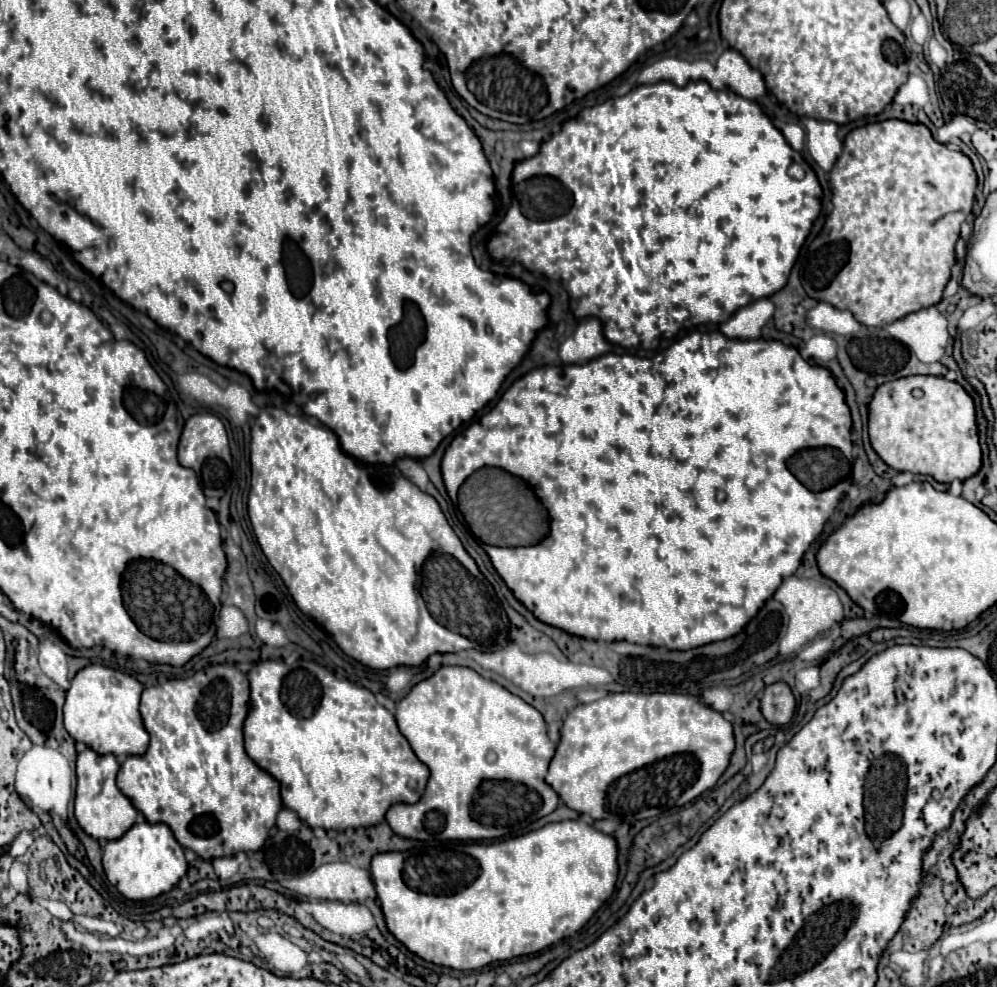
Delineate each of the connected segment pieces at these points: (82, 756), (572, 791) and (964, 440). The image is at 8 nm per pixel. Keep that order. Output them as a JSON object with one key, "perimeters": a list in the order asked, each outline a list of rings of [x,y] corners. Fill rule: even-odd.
{"perimeters":[[[[83,749],[76,759],[75,818],[83,831],[97,841],[119,839],[137,819],[137,809],[117,787],[119,761],[113,755],[99,755]]],[[[609,693],[599,701],[575,707],[567,715],[545,783],[551,785],[559,799],[577,813],[591,815],[593,819],[613,819],[619,813],[619,821],[633,823],[657,817],[673,807],[683,807],[703,791],[711,789],[727,769],[733,749],[735,741],[731,723],[721,713],[701,705],[693,695]]],[[[913,375],[913,377],[901,377],[883,383],[875,391],[869,403],[867,427],[869,427],[871,447],[895,471],[921,473],[933,477],[939,483],[951,483],[953,479],[965,481],[973,477],[981,467],[981,447],[979,447],[979,435],[975,425],[975,405],[973,399],[967,395],[967,391],[955,381],[945,381],[943,377],[933,377],[933,375]],[[915,389],[921,389],[923,397],[915,397],[913,395]]]]}

